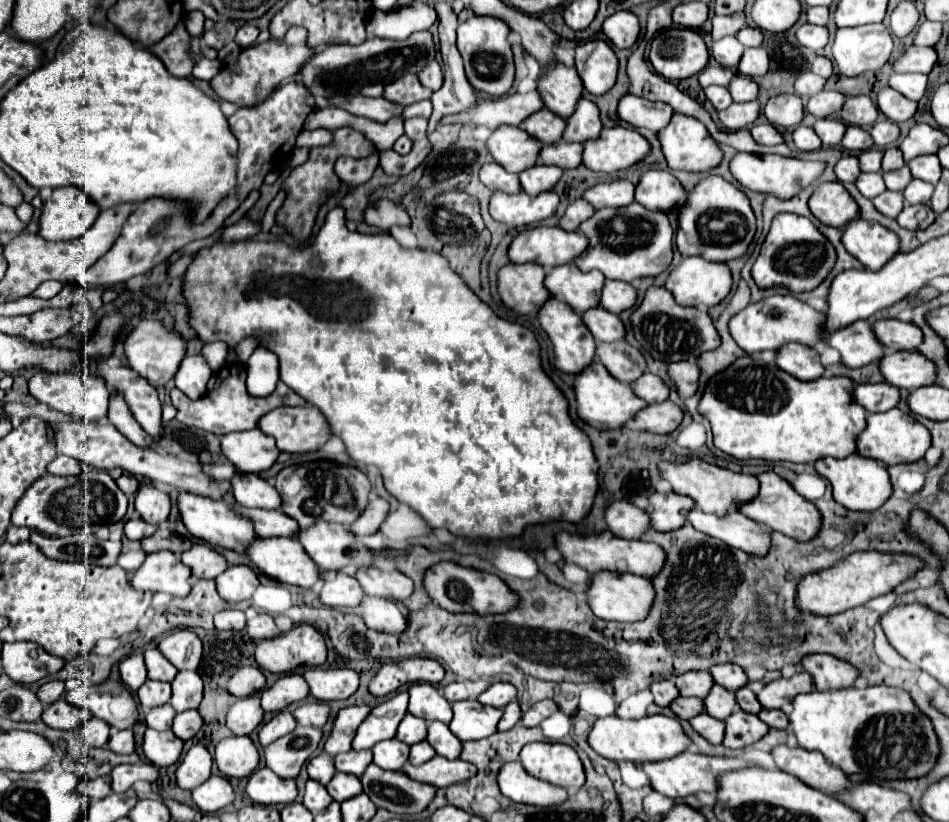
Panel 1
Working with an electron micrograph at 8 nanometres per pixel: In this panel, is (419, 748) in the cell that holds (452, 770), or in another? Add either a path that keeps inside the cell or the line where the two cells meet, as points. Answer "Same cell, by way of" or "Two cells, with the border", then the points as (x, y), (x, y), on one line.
Two cells, with the border (409, 762), (412, 765), (420, 766), (430, 761), (430, 759), (433, 759), (437, 754)

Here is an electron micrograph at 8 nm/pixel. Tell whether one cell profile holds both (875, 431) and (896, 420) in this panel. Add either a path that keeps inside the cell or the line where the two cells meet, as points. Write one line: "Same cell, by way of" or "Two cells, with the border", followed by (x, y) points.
Same cell, by way of (885, 423)

